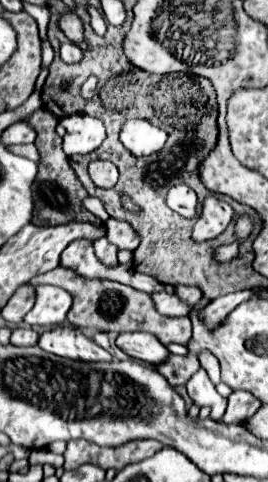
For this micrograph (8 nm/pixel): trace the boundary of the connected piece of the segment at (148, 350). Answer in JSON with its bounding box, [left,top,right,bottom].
[115,332,169,366]

